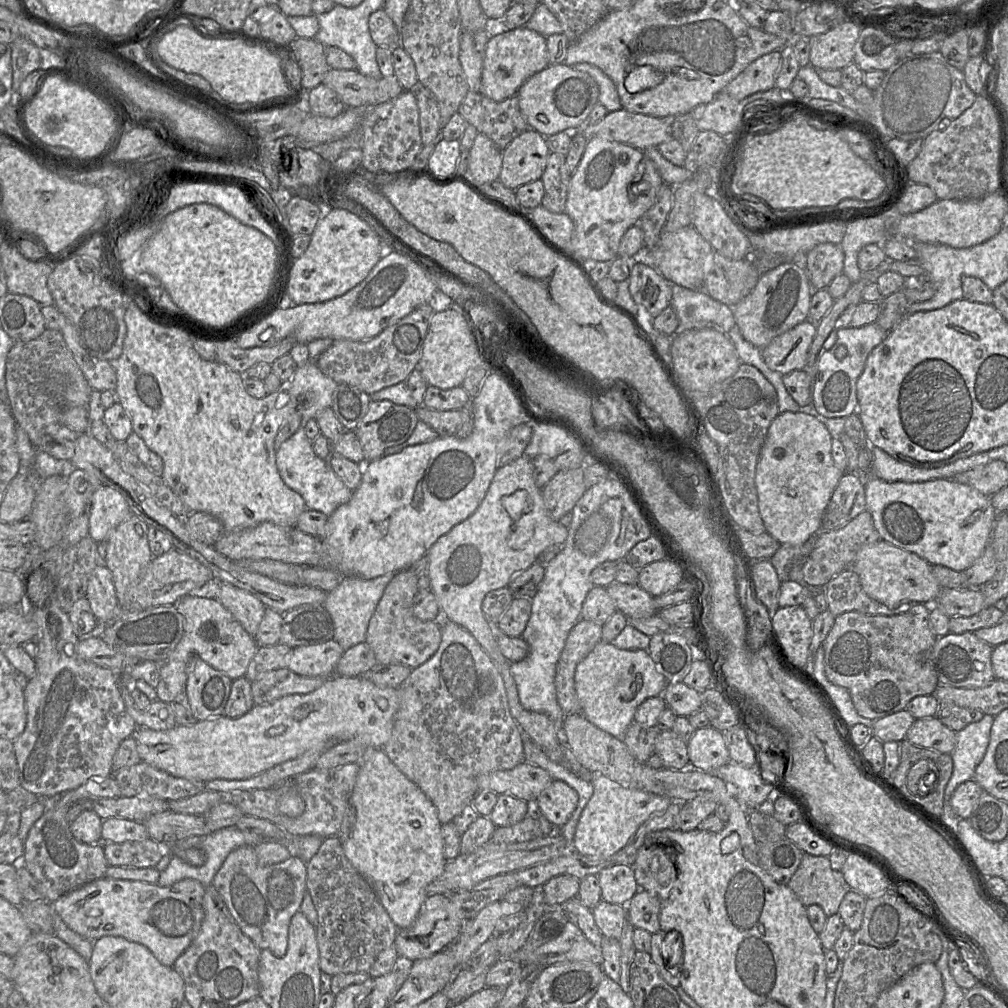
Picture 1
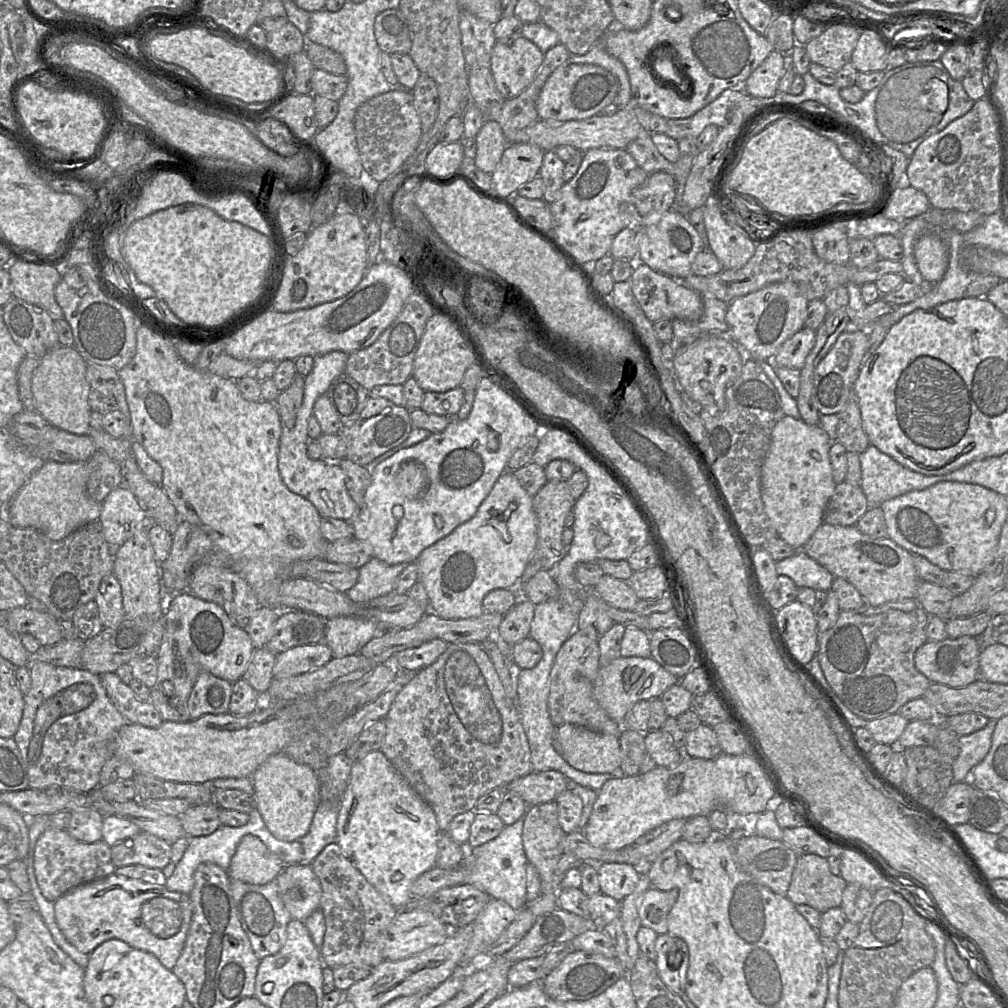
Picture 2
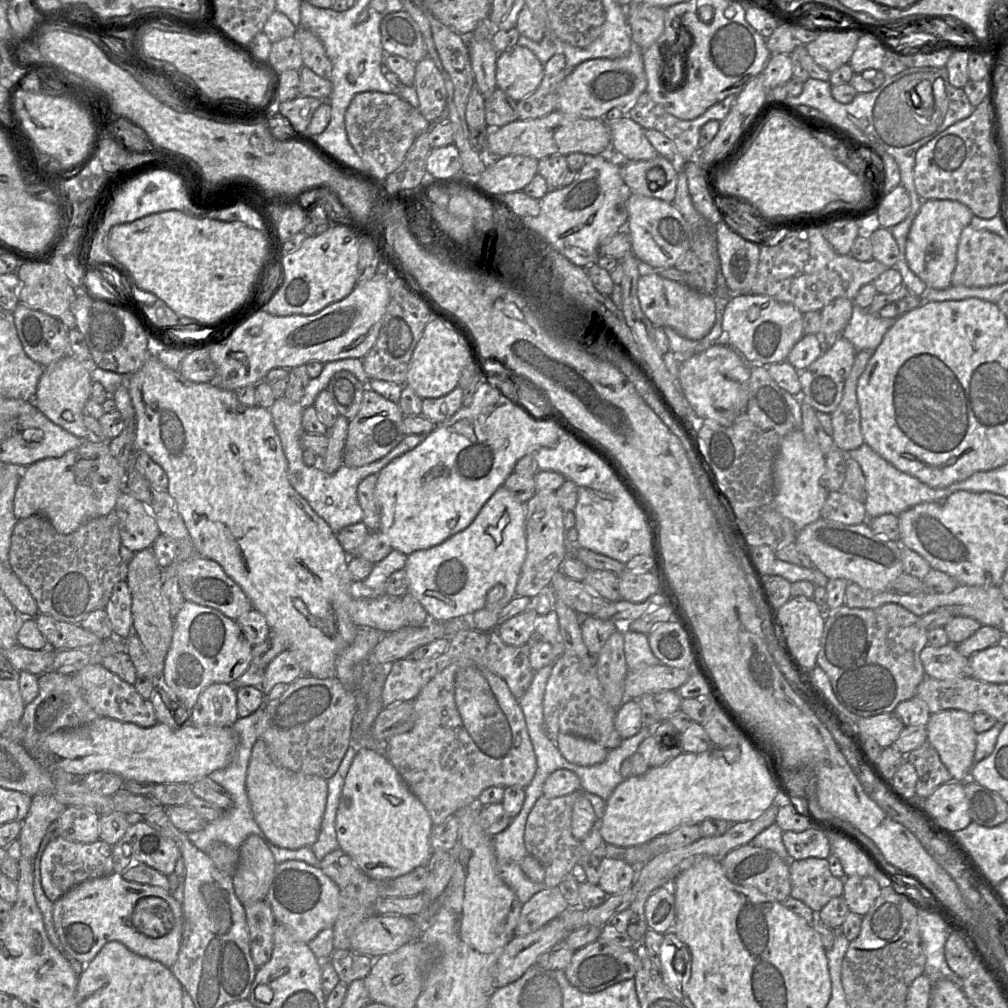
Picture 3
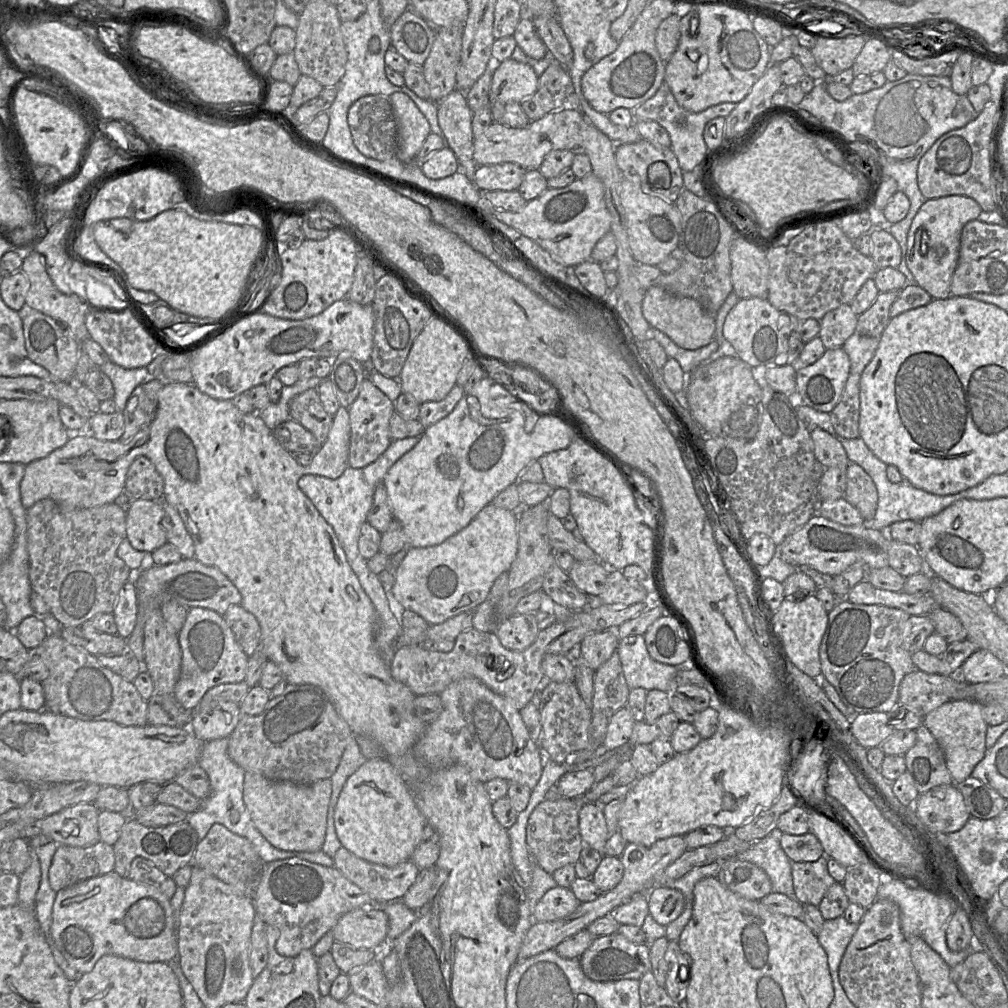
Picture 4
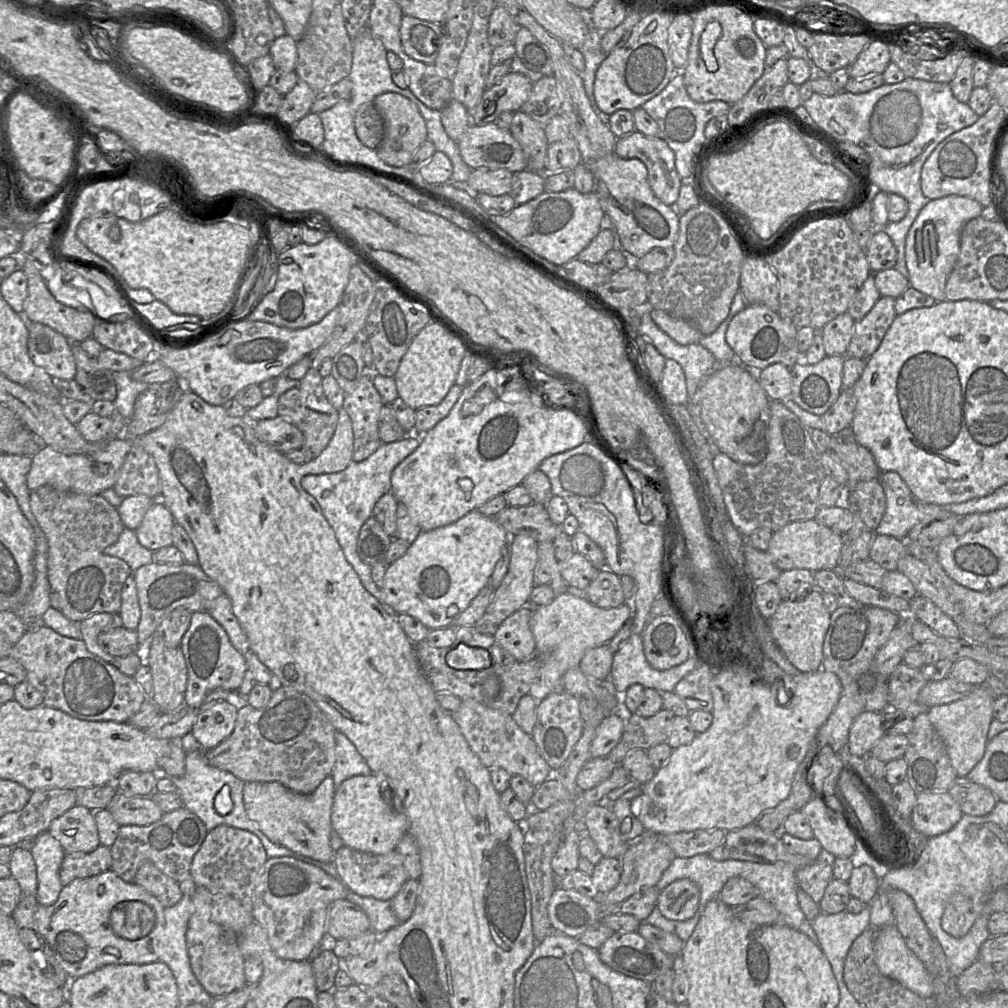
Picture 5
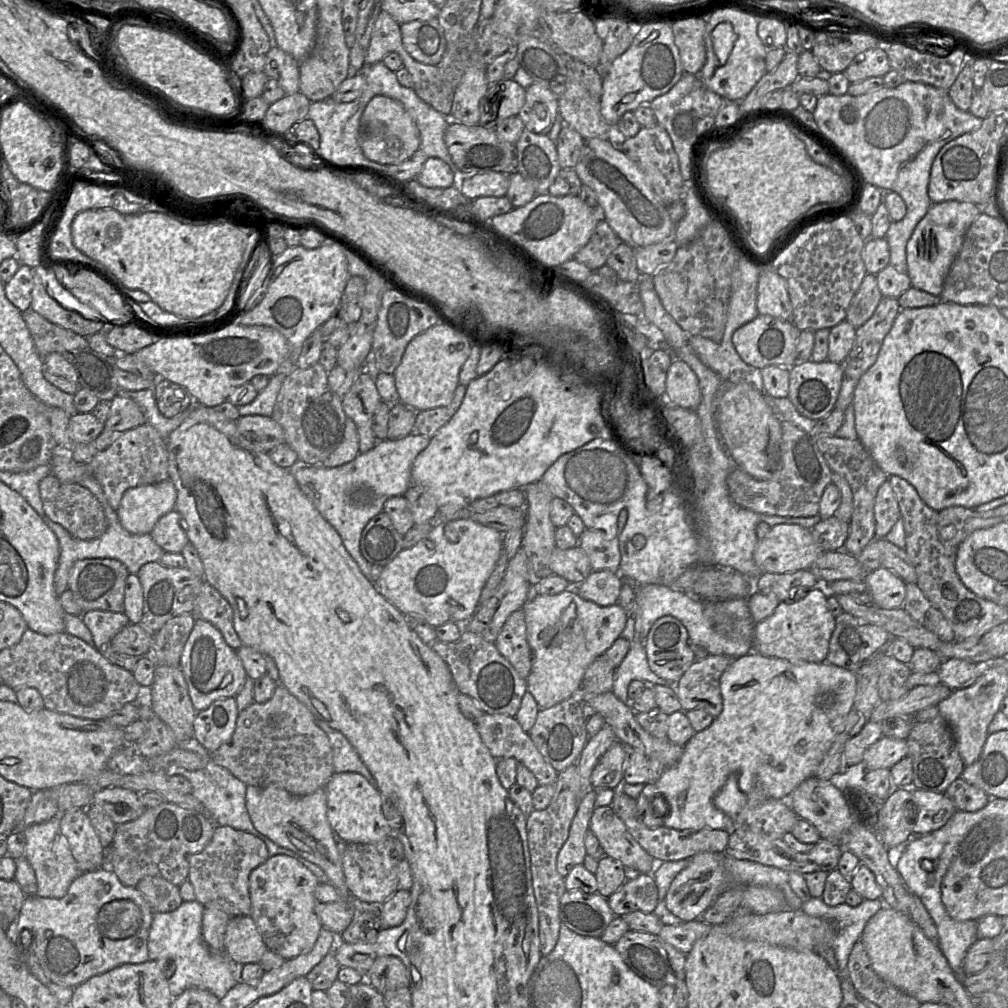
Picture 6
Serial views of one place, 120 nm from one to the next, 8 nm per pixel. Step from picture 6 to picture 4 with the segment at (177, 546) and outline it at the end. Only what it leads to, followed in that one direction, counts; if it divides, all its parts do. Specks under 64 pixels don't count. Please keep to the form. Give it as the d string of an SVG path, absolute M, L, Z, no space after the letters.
M133 499L126 508L126 534L132 547L138 551L152 553L167 542L166 532L161 526L164 510L161 501Z

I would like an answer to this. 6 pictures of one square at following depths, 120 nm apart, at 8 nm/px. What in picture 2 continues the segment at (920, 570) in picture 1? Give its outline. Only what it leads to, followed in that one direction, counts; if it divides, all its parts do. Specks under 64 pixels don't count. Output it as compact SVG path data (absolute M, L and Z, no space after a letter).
M823 522L801 549L835 577L853 584L872 606L903 599L916 599L921 582L914 556L891 538L873 538L861 533L855 525L838 526Z

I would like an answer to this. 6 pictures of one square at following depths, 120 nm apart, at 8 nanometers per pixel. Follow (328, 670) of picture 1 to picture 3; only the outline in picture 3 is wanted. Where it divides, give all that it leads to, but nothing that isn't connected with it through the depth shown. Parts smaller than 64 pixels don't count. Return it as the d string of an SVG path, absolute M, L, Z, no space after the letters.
M284 650L265 667L261 691L266 696L279 683L289 685L304 675L302 668L290 650Z

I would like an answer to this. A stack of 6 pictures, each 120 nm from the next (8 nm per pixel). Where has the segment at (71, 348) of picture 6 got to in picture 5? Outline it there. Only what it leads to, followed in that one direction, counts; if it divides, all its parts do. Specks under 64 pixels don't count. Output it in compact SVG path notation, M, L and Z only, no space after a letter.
M72 343L72 353L76 363L75 381L96 401L114 402L117 397L113 371L104 368L97 358L89 356L79 345Z

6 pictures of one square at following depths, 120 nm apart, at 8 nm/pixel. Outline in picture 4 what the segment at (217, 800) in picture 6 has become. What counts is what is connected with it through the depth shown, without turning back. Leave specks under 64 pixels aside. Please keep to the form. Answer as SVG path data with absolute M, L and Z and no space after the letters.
M224 737L206 741L202 745L201 754L197 764L203 768L209 776L211 791L209 796L202 800L200 808L195 812L189 813L187 818L191 827L197 832L199 840L202 840L206 836L212 825L215 823L222 824L232 833L249 840L265 864L275 860L297 857L302 860L320 864L326 867L333 867L333 859L321 850L316 852L281 850L274 847L261 834L254 824L251 815L243 801L245 771L229 757L227 751L228 742L228 737Z

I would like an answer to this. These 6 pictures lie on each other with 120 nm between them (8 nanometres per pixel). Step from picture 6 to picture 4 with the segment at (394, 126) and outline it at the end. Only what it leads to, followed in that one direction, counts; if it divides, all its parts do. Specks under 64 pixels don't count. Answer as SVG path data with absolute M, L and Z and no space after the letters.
M403 92L388 97L398 129L397 158L415 161L425 139L431 133L427 118L413 100Z

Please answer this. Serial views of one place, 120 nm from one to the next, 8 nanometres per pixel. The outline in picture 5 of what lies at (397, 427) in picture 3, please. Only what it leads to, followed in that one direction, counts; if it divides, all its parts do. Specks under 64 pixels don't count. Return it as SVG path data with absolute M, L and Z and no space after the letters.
M362 375L355 390L345 395L343 409L352 421L354 462L367 459L382 445L378 424L383 406L380 394L367 376Z

